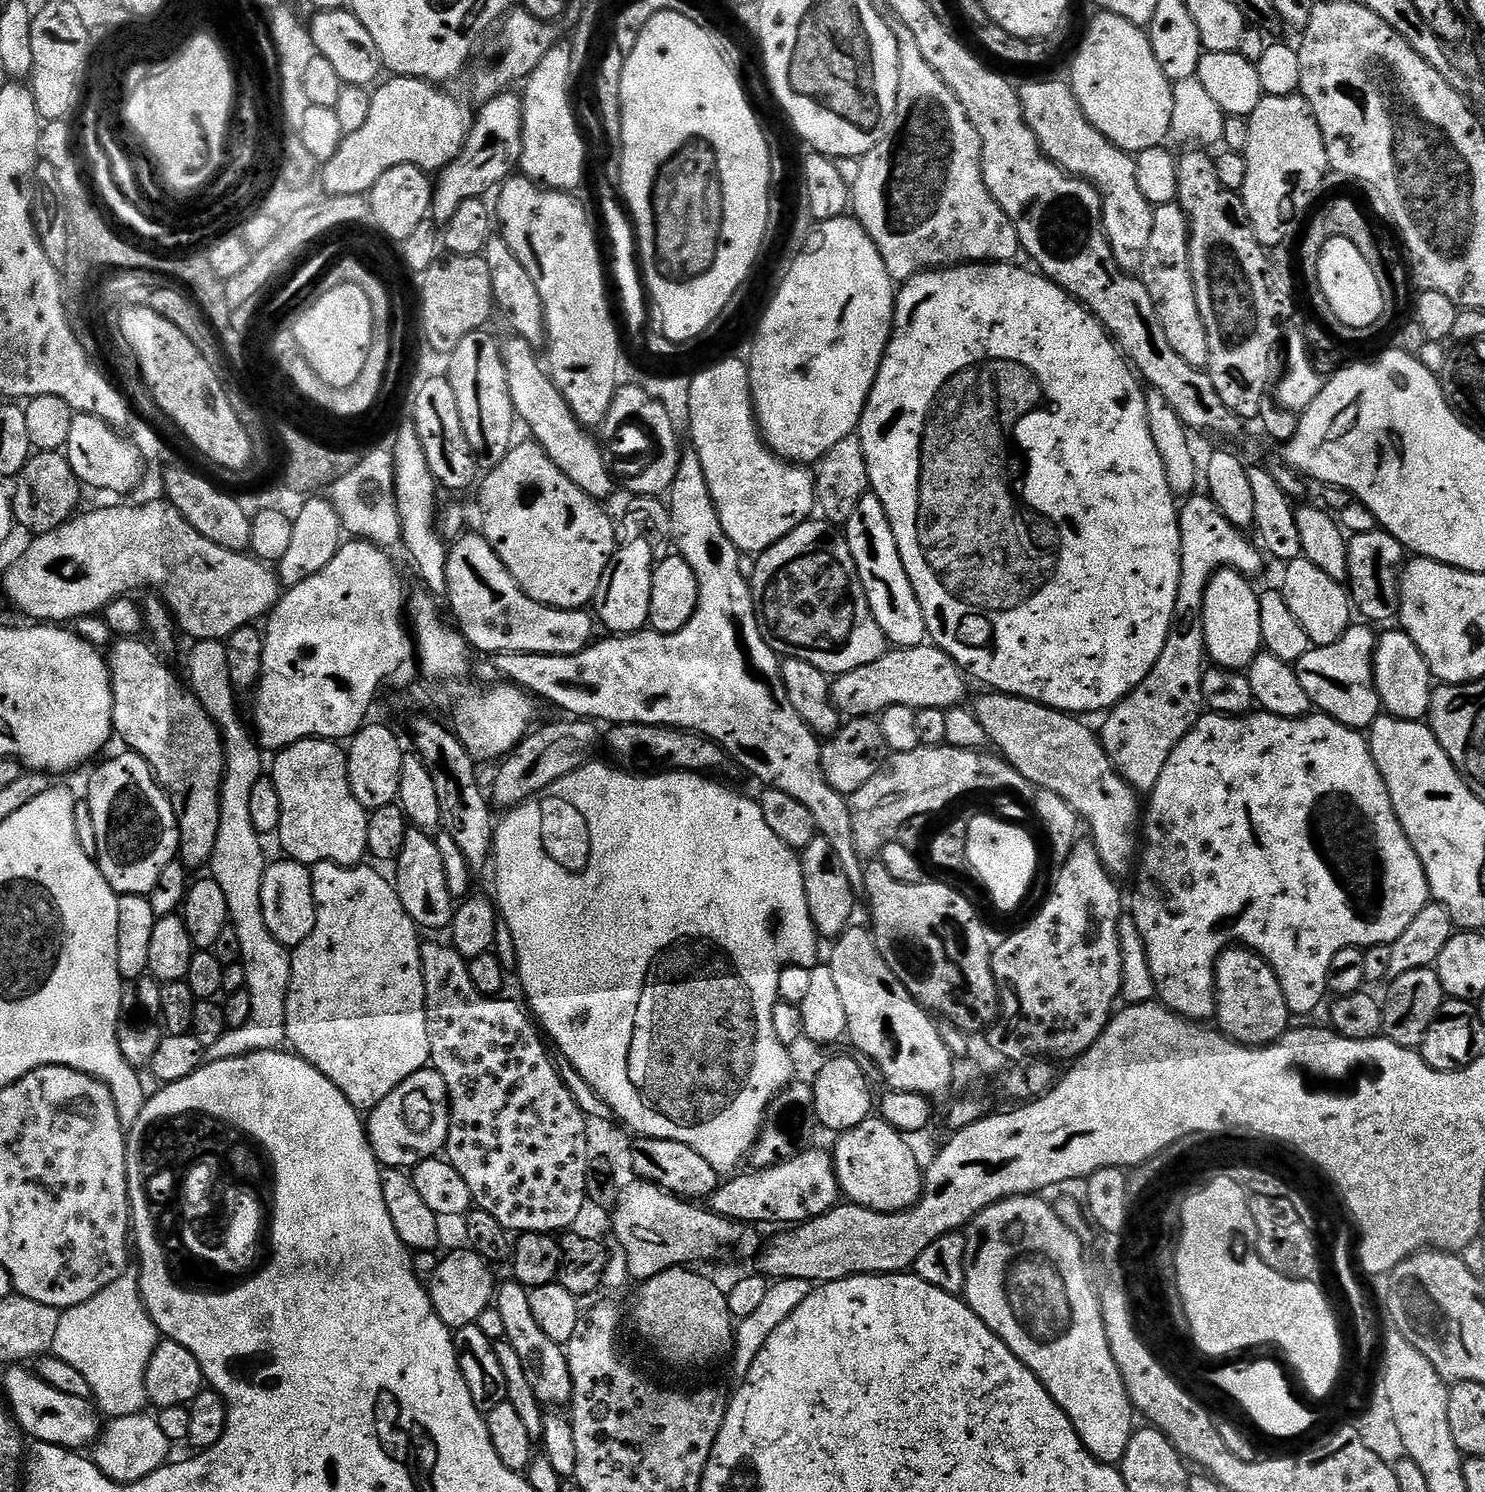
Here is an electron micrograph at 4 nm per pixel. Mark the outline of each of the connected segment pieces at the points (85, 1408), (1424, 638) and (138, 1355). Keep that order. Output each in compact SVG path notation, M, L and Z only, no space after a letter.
M12 1366L4 1376L6 1403L17 1425L25 1437L33 1441L60 1444L68 1449L83 1449L83 1444L91 1445L98 1436L96 1426L97 1409L89 1401L64 1394L50 1385L28 1366Z
M1412 558L1400 582L1399 627L1422 650L1433 677L1444 684L1464 684L1464 572L1433 560Z
M125 1274L114 1282L110 1282L110 1286L98 1290L98 1294L94 1294L94 1298L61 1311L58 1334L54 1334L51 1351L64 1364L74 1366L74 1370L85 1375L92 1387L95 1403L101 1409L104 1407L108 1414L124 1416L141 1411L149 1403L146 1394L146 1366L161 1339L161 1333L156 1331L156 1324L150 1318L144 1305L139 1279L135 1275Z

